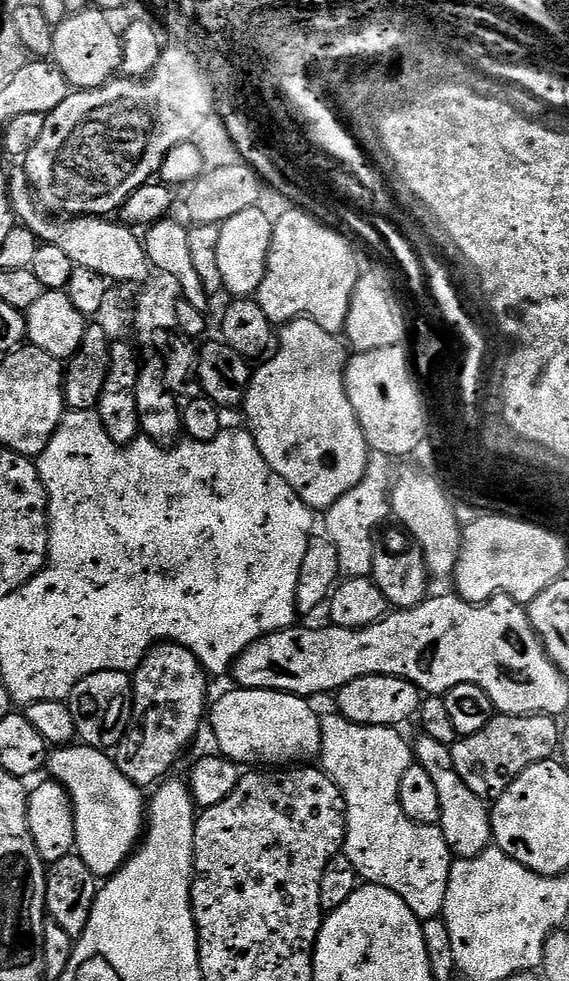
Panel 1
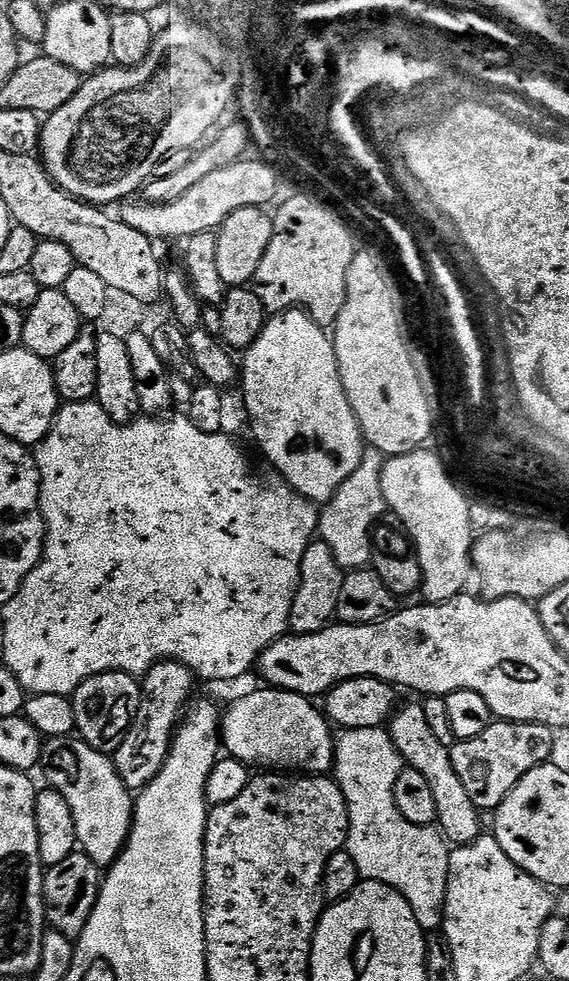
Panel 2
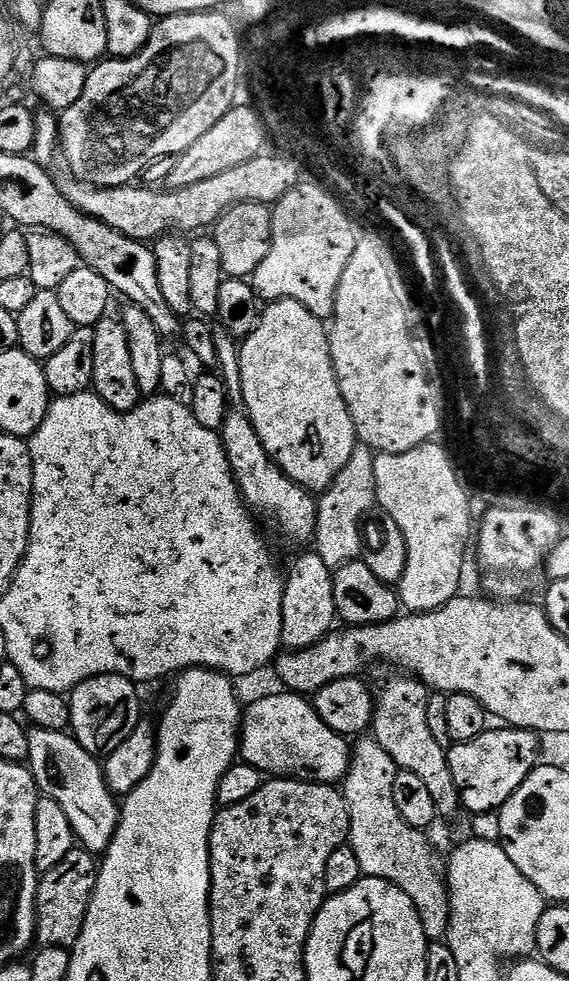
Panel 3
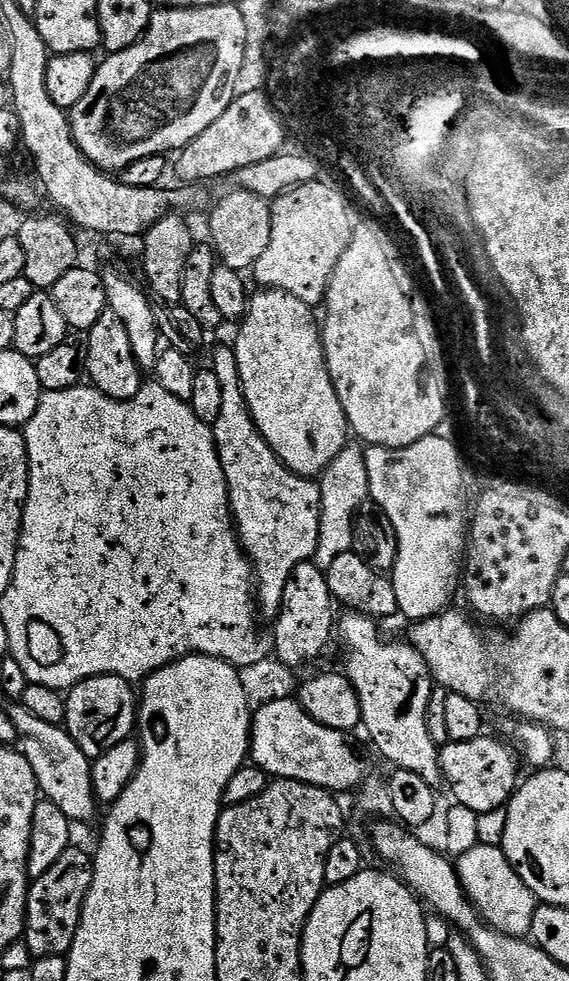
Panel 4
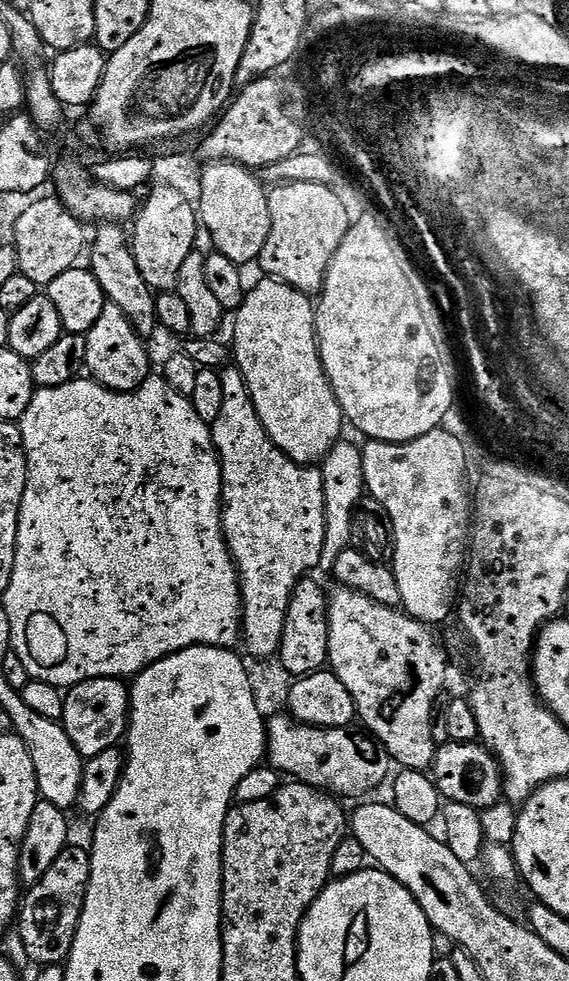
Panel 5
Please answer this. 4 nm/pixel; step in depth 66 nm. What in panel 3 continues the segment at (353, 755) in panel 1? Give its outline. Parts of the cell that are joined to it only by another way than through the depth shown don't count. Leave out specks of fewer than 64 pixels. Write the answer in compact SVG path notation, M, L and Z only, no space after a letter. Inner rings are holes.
M360 738L352 748L352 761L348 773L342 781L344 800L350 810L350 834L348 839L354 854L358 854L358 863L362 865L364 876L382 878L410 898L418 910L418 918L422 918L422 930L426 930L429 941L440 942L447 937L450 926L450 902L448 901L448 878L446 875L446 860L436 853L436 848L427 840L425 833L418 828L412 828L398 814L398 806L394 806L394 778L398 769L394 758L386 754L386 750L374 738Z

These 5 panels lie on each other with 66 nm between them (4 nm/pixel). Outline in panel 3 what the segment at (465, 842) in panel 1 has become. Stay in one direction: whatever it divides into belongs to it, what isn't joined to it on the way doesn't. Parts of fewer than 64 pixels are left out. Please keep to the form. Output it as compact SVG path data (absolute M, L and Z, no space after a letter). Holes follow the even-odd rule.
M411 674L392 676L376 696L376 714L372 718L371 735L378 741L386 754L394 758L397 769L413 772L422 778L423 784L430 790L434 798L437 817L456 816L462 812L460 791L454 782L454 774L450 774L450 762L445 745L430 734L430 726L426 722L426 706L430 689Z

